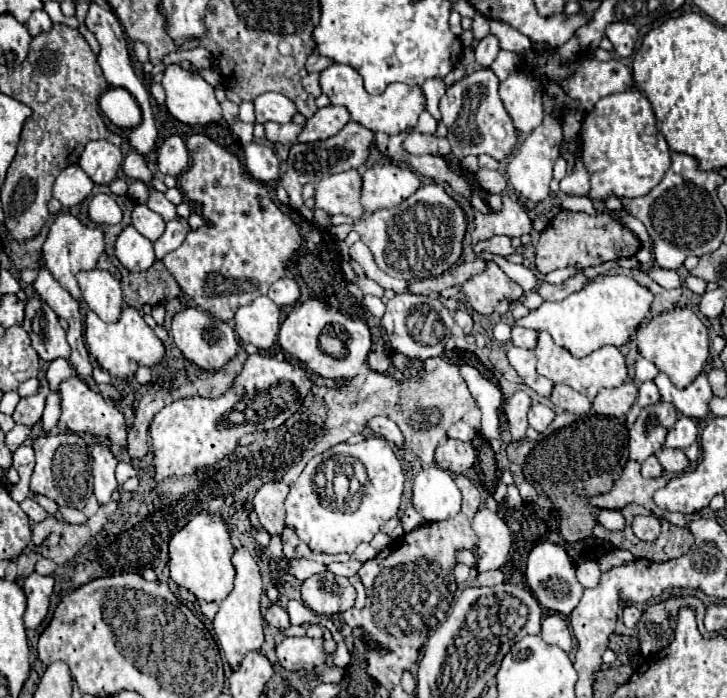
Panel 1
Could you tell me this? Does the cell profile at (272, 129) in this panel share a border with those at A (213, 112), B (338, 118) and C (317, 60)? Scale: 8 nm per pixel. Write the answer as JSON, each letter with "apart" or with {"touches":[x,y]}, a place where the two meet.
{"A":"apart","B":{"touches":[298,134]},"C":"apart"}

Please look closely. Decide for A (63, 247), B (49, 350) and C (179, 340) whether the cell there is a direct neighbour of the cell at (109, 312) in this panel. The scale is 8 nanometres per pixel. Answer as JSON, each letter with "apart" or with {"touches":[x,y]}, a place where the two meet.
{"A":{"touches":[77,281]},"B":"apart","C":"apart"}

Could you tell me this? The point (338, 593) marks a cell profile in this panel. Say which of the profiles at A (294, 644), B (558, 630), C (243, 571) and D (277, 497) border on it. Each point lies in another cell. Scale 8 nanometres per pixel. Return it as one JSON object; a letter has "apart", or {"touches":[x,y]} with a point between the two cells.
{"A":"apart","B":"apart","C":"apart","D":"apart"}

